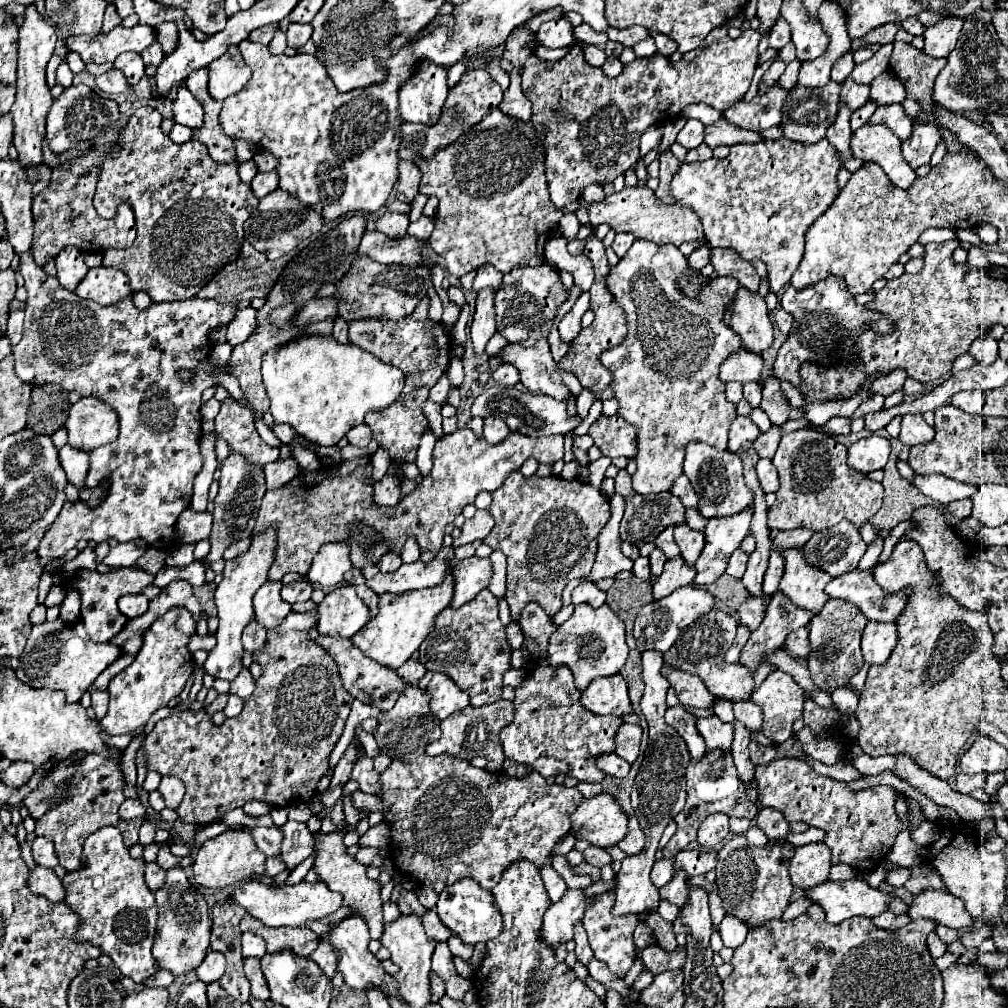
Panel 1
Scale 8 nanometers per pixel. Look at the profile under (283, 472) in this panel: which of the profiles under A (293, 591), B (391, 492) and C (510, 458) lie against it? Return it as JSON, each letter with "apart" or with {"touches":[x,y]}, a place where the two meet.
{"A":"apart","B":"apart","C":{"touches":[286,482]}}

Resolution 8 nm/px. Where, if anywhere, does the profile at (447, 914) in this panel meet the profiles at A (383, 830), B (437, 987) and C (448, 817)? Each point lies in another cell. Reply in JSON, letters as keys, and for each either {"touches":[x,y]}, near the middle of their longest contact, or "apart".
{"A":"apart","B":"apart","C":{"touches":[466,877]}}

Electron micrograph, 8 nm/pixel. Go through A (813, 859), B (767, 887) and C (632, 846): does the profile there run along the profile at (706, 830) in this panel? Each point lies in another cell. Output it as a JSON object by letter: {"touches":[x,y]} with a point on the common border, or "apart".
{"A":"apart","B":{"touches":[722,842]},"C":"apart"}

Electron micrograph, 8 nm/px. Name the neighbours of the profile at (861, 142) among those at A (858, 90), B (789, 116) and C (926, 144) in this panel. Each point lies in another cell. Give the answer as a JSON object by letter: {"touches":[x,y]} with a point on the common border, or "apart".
{"A":"apart","B":"apart","C":{"touches":[905,158]}}

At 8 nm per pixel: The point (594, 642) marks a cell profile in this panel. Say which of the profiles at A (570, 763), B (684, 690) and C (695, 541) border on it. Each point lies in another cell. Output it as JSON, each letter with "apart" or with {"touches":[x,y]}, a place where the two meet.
{"A":{"touches":[560,666]},"B":"apart","C":"apart"}

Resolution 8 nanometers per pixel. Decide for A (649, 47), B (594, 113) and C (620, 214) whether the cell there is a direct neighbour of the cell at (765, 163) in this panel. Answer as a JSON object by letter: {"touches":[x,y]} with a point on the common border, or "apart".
{"A":"apart","B":"apart","C":{"touches":[697,216]}}

